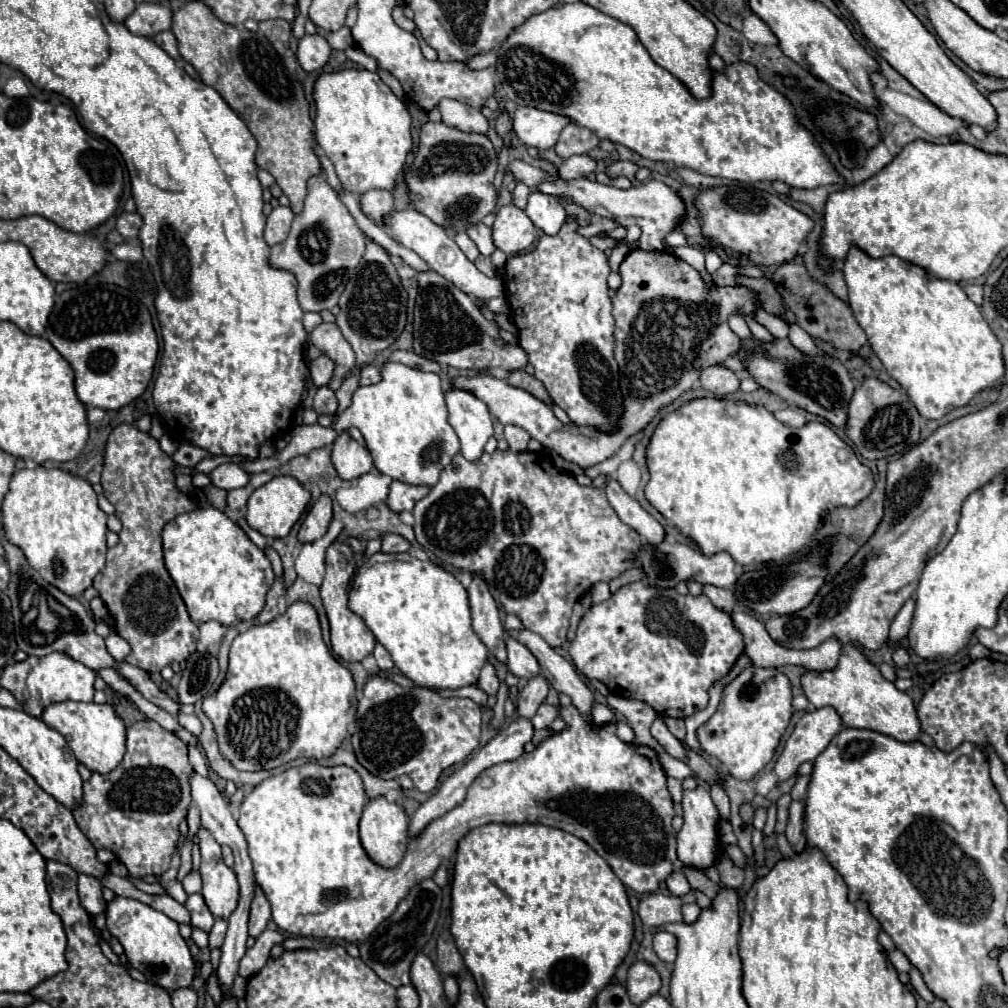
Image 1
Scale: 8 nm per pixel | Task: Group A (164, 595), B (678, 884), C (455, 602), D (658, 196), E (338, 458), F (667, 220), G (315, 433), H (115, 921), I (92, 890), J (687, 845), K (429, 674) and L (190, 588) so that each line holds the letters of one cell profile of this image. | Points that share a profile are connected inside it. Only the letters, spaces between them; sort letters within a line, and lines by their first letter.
A
B
C K
D F
E
G
H
I
J
L

